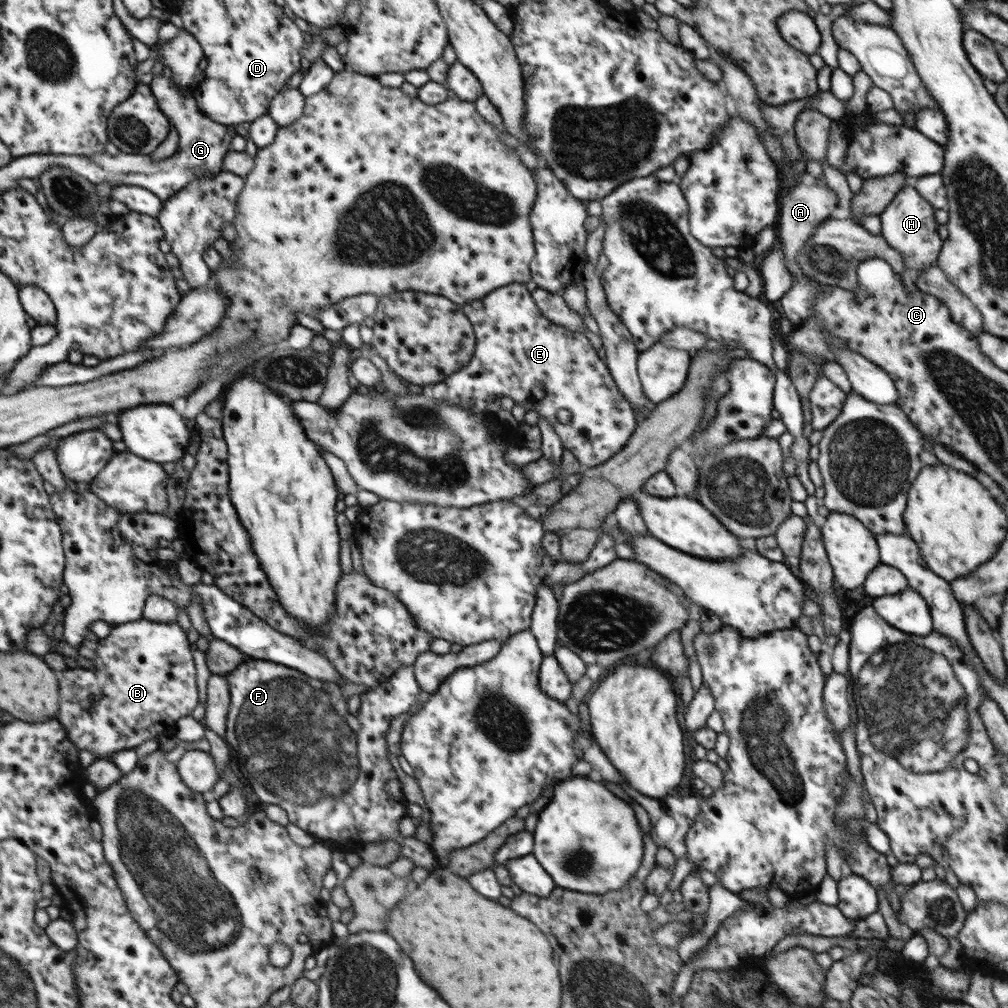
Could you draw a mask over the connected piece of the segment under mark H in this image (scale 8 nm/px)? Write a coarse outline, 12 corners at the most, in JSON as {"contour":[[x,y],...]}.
{"contour":[[909,181],[879,214],[904,289],[943,247],[935,208]]}

